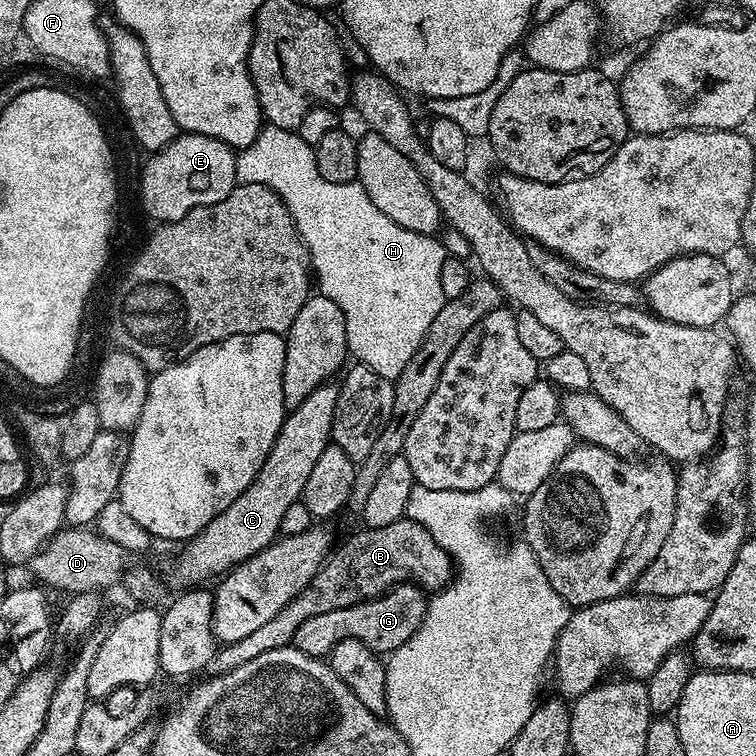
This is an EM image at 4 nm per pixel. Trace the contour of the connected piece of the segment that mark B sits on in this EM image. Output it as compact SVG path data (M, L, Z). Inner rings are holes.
M410 518L390 522L390 526L364 526L347 538L349 540L341 548L339 545L329 555L312 581L293 600L286 602L286 606L282 606L282 610L278 610L270 622L258 626L258 630L246 634L246 638L238 642L220 644L214 658L210 658L207 675L217 676L238 670L238 666L250 662L250 658L258 658L258 654L266 654L266 650L289 647L298 626L302 626L306 618L314 618L314 614L327 614L330 610L342 610L363 600L372 600L397 584L414 584L425 590L439 590L446 588L454 578L454 562L446 550L434 542L421 524Z

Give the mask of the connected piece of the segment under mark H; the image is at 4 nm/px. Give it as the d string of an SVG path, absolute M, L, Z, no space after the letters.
M273 124L261 127L258 138L254 138L250 146L239 149L236 179L241 184L266 186L282 198L308 248L314 284L320 287L317 288L319 295L330 298L330 302L342 310L342 318L346 318L351 359L374 370L374 374L395 382L402 370L406 370L406 362L414 358L418 346L422 346L422 338L426 338L430 322L434 322L438 310L442 310L444 305L442 262L446 262L449 255L443 243L435 235L426 236L406 230L406 226L398 226L398 222L386 218L386 214L370 202L370 194L366 194L358 182L326 182L326 178L318 174L315 147L307 144L299 131L291 128L279 128Z

